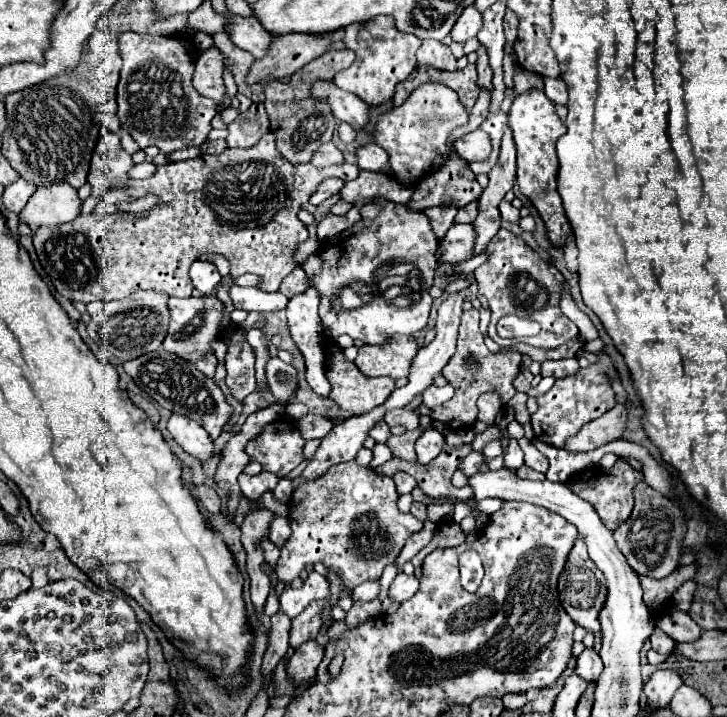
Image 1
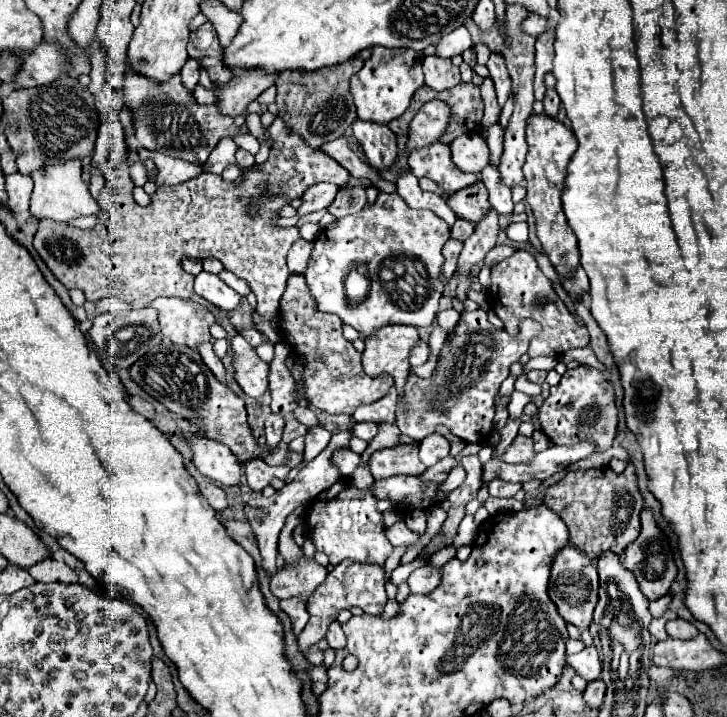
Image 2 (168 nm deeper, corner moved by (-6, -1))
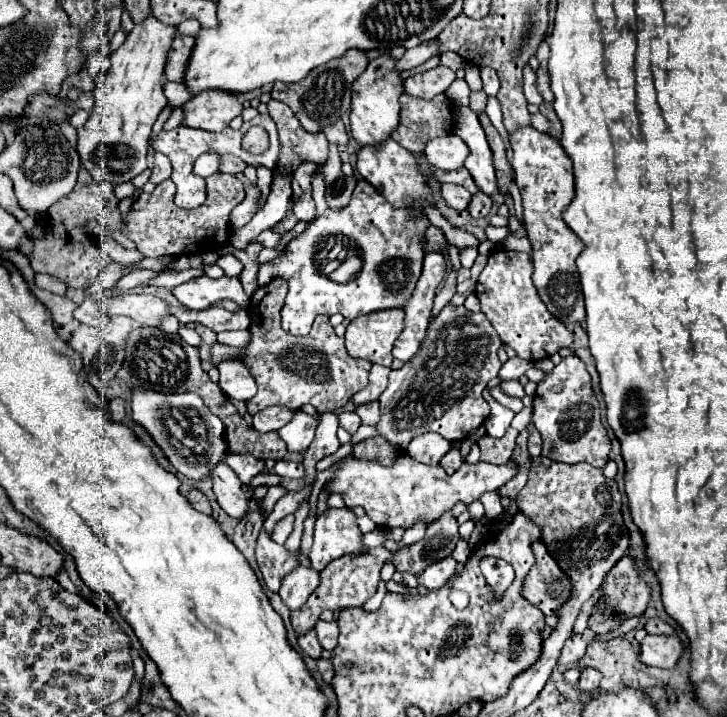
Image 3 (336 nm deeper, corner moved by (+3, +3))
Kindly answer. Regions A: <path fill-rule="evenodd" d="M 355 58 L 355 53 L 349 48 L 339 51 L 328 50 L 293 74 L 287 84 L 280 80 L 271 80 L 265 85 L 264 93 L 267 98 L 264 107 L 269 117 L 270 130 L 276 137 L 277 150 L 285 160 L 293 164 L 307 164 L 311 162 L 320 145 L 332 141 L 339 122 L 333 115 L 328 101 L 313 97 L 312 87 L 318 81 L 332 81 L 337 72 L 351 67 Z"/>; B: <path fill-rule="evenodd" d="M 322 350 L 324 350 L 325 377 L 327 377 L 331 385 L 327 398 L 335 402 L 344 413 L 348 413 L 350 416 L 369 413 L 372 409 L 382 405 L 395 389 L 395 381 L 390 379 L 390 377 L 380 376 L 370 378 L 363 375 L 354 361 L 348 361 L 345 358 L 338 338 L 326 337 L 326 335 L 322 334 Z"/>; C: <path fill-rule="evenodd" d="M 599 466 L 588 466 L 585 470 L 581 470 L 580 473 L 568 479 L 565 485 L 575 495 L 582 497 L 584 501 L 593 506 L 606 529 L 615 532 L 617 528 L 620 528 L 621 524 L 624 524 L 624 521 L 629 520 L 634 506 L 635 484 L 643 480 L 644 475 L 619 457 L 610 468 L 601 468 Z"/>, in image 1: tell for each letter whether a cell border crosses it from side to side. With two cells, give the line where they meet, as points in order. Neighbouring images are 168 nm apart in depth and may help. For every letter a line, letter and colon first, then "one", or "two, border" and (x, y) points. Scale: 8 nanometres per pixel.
A: one
B: one
C: one

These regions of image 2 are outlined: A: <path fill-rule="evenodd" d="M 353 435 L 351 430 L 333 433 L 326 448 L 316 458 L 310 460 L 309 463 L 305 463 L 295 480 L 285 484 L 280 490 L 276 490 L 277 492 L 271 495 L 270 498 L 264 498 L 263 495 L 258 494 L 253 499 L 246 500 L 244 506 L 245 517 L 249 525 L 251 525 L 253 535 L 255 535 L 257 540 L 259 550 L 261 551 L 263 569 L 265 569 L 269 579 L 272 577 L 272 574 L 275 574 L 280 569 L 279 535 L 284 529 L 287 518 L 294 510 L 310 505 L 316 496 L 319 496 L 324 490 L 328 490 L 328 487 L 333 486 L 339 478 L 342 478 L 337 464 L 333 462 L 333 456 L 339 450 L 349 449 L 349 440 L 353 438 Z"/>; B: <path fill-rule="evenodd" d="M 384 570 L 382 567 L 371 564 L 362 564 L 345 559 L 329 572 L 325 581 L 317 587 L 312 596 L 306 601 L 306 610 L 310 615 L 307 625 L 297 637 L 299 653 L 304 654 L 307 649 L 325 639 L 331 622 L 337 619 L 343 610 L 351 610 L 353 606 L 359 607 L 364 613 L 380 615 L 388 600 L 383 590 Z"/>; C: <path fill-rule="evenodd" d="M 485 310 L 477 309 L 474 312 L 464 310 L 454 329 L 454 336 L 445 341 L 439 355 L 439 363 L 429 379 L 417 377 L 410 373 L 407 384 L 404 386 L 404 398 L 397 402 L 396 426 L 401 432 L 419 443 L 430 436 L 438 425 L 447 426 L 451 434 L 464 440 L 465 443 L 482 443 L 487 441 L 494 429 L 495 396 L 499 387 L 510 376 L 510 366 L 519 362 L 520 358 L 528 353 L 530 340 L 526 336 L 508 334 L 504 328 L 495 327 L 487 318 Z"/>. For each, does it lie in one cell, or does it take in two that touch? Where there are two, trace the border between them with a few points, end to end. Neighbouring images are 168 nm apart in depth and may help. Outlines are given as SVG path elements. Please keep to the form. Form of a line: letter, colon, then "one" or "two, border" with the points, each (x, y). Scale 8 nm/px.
A: one
B: one
C: one

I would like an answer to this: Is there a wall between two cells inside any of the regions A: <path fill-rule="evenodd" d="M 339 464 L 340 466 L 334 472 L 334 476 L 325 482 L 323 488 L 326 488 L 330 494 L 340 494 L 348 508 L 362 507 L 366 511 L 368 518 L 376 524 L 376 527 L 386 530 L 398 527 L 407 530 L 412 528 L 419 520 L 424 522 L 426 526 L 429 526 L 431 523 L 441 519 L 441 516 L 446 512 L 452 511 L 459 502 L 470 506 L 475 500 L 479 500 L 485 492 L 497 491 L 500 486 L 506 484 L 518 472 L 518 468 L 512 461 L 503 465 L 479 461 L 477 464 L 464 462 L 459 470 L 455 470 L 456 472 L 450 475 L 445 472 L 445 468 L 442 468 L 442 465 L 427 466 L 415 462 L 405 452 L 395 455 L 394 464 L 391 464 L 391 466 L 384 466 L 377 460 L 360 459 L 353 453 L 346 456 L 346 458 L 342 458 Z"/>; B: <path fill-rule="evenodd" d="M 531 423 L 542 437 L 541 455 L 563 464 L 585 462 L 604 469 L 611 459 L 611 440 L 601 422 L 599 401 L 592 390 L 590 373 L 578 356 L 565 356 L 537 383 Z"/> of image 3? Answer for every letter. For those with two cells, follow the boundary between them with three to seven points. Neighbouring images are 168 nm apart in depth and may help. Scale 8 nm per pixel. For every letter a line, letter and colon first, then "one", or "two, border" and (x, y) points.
A: one
B: one

